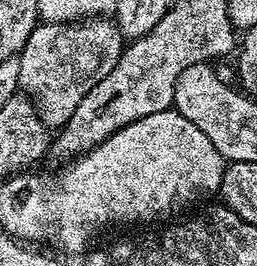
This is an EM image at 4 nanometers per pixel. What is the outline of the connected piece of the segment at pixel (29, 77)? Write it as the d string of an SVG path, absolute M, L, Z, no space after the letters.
M86 18L68 24L41 22L31 30L31 38L27 38L18 57L20 91L37 107L39 118L45 123L46 128L59 130L69 121L71 114L75 114L79 102L83 102L83 97L90 92L91 86L103 82L103 78L107 78L107 74L115 70L115 62L119 62L126 43L117 25L109 18Z

